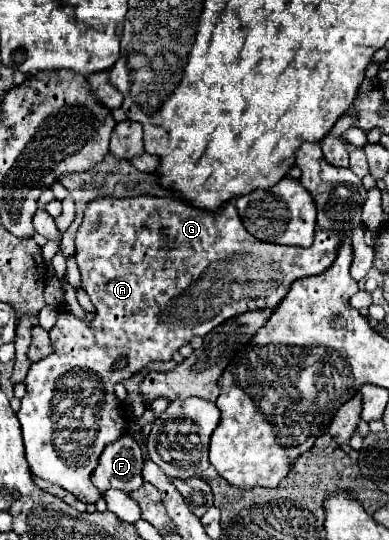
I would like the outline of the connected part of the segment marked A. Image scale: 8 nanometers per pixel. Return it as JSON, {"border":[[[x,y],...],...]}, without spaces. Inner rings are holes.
{"border":[[[100,196],[86,204],[84,220],[76,232],[76,262],[82,274],[82,288],[96,306],[95,318],[88,324],[69,311],[59,311],[58,320],[50,330],[54,352],[34,362],[24,380],[26,396],[22,398],[16,416],[22,424],[30,470],[34,476],[62,486],[84,504],[96,504],[102,496],[90,482],[90,474],[96,468],[104,446],[126,434],[128,420],[122,418],[124,406],[114,394],[114,384],[130,378],[152,360],[172,360],[172,354],[188,344],[192,336],[206,336],[230,316],[246,310],[278,306],[290,290],[292,280],[320,274],[334,262],[342,238],[338,232],[318,228],[314,242],[308,248],[260,242],[246,232],[234,204],[226,202],[224,210],[220,210],[220,254],[214,254],[212,250],[176,250],[170,236],[164,234],[164,228],[160,226],[162,216],[158,204],[160,198],[156,196]],[[118,356],[128,358],[128,364],[122,370],[112,368],[112,362]]]}

